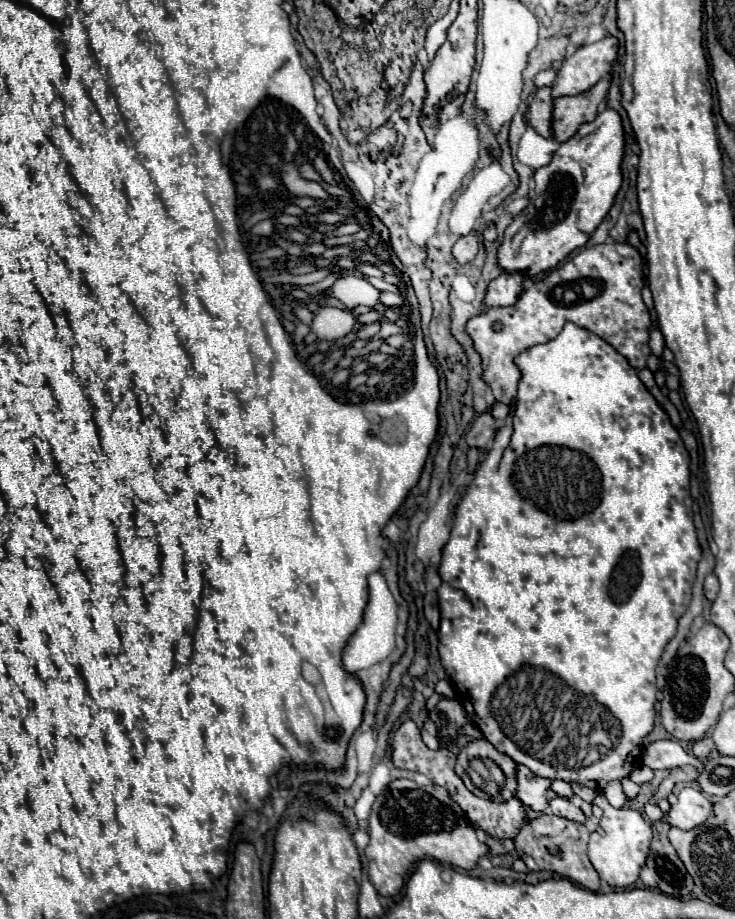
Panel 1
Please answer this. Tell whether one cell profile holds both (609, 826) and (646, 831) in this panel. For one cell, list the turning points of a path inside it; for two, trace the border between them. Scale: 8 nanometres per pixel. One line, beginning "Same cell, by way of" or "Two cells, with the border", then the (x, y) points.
Same cell, by way of (624, 838)

